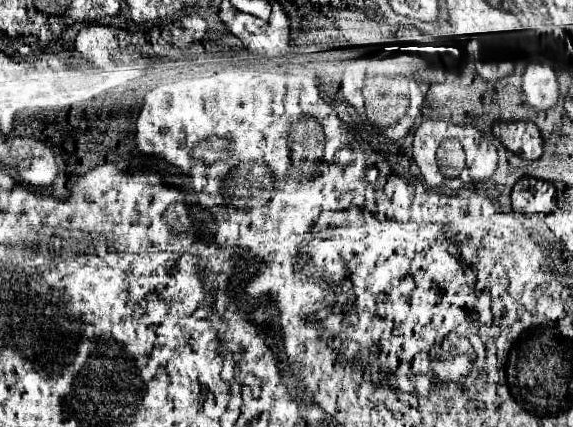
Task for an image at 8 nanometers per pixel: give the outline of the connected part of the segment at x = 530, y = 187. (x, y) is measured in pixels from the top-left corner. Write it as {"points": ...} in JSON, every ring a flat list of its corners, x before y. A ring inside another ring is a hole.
{"points":[[523,176,513,186,511,204,513,212,519,214,533,214,533,212,551,214,555,210,555,186,547,180]]}

